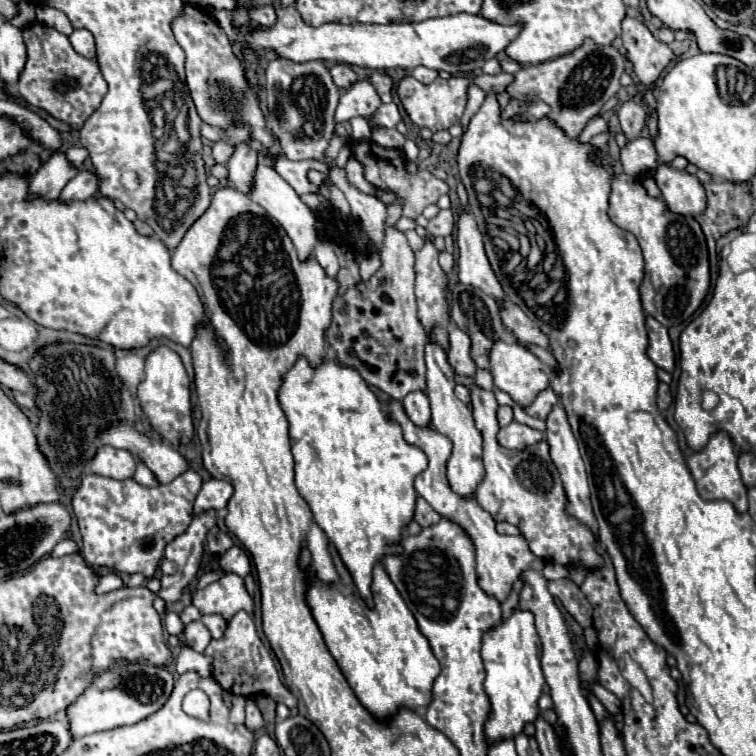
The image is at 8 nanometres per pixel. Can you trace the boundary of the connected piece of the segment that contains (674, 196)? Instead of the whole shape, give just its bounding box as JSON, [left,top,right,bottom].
[654,164,706,216]

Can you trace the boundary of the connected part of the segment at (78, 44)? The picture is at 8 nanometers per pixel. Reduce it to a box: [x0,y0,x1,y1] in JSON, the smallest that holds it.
[70,30,96,58]

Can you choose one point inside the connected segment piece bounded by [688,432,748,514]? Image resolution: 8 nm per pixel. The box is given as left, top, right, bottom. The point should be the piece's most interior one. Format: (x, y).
(715, 469)

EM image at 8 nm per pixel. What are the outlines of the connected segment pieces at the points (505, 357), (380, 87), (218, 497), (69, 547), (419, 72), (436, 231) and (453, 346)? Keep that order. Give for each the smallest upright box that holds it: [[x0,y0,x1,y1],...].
[[490,340,550,408],[366,72,394,102],[194,478,232,514],[50,540,76,558],[410,66,438,84],[426,210,454,236],[448,326,476,376]]

